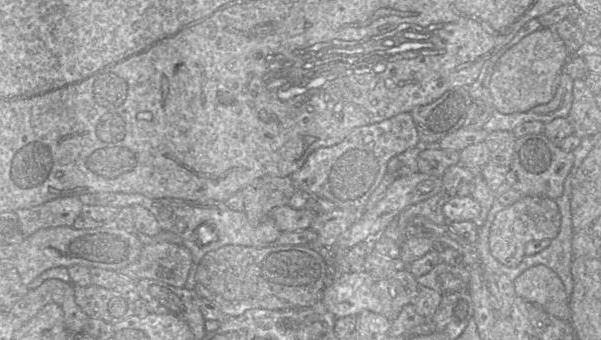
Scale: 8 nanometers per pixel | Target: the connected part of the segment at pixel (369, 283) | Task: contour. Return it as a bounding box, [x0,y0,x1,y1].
[322,271,382,318]

